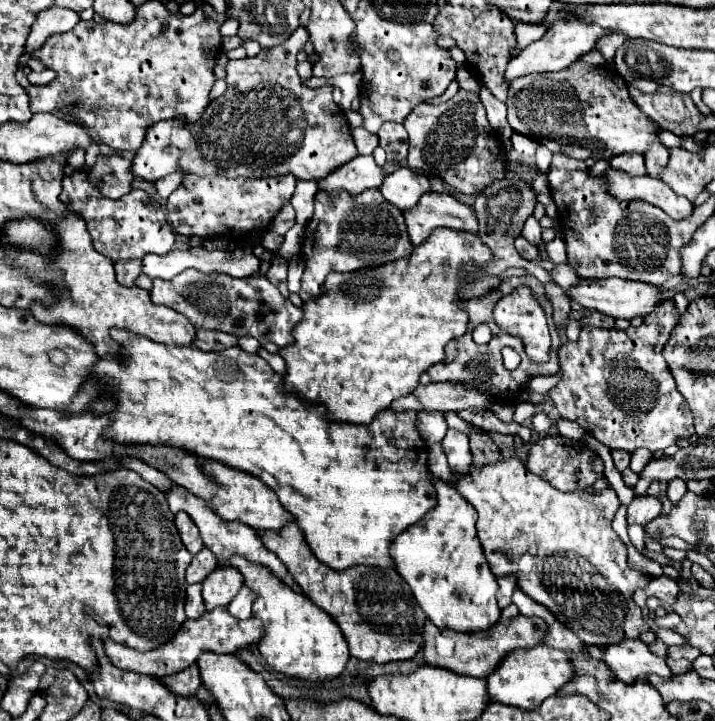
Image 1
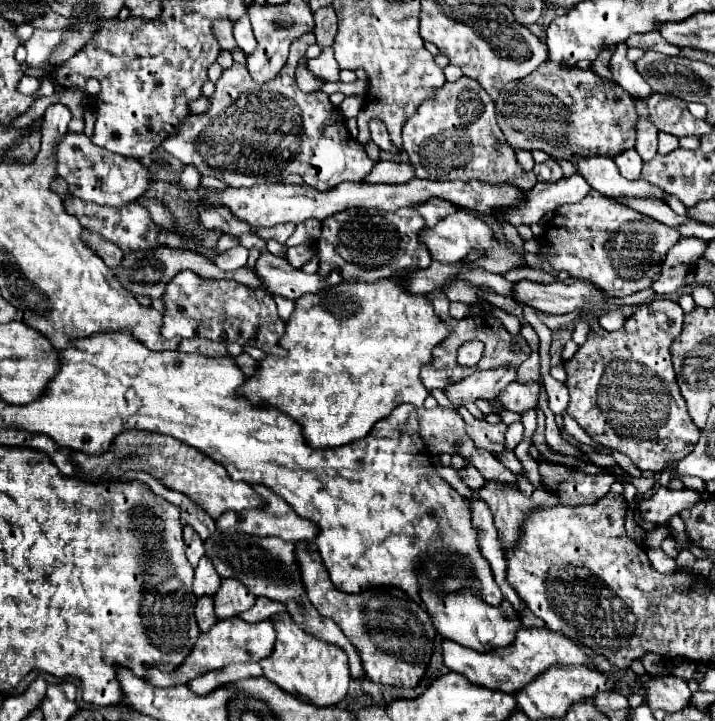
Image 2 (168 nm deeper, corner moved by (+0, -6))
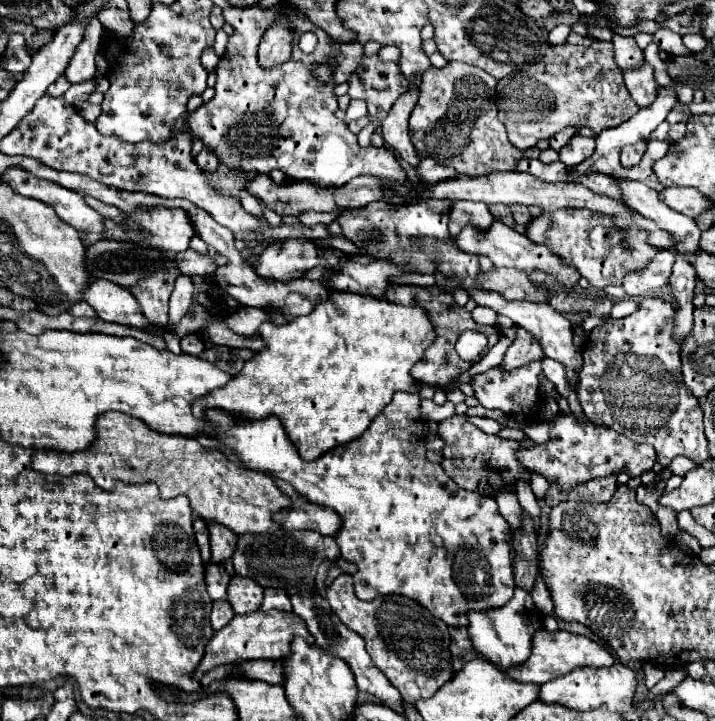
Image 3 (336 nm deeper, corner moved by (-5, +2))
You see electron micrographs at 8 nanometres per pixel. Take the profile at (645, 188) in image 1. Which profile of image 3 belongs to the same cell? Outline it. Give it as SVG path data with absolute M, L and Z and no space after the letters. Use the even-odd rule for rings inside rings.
M574 136L566 146L560 148L560 162L564 162L568 168L584 162L586 158L590 158L594 152L594 138L586 138L586 136Z

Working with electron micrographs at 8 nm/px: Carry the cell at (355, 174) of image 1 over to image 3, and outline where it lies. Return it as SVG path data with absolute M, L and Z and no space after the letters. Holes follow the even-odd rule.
M424 158L424 160L420 162L420 166L416 168L416 172L418 172L418 176L420 176L424 182L428 182L428 184L436 184L436 182L450 180L450 178L456 178L456 176L458 176L454 168L442 166L442 164L438 164L436 160L432 160L432 158Z

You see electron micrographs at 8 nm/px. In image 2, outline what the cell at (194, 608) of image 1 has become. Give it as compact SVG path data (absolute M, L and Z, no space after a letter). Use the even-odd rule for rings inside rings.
M201 596L197 598L197 604L195 604L195 618L197 618L197 624L201 628L201 632L207 632L215 622L215 614L213 614L213 608L211 608L211 596Z

